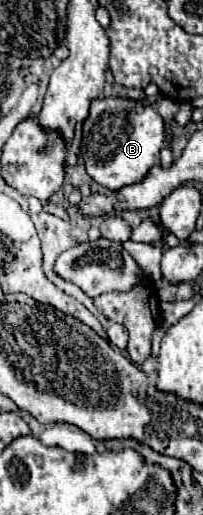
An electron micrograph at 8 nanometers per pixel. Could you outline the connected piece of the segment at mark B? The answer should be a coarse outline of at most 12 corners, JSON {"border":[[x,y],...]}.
{"border":[[92,100],[80,152],[106,190],[142,182],[168,148],[164,118]]}

